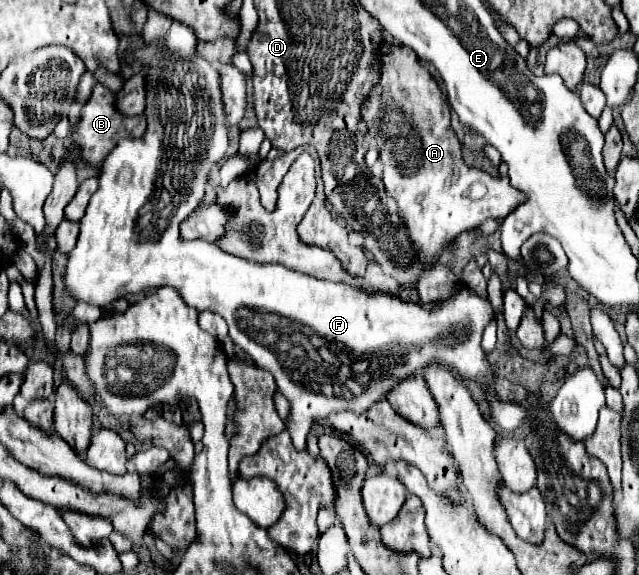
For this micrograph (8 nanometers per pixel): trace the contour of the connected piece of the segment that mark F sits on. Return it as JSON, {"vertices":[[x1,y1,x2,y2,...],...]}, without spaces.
{"vertices":[[173,22,167,38,135,52,135,60,147,66,145,116,149,128,143,138,121,140,105,158,99,176,99,190,89,200,85,216,81,218,77,246,67,254,69,262,63,278,67,292,79,302,103,308,105,304,129,294,171,286,189,306,221,314,227,320,233,342,243,348,257,366,275,376,279,392,289,400,285,428,297,450,305,448,307,432,315,420,327,418,333,412,353,412,357,416,365,414,399,382,411,378,413,374,423,374,423,370,431,364,443,364,453,368,459,378,479,382,485,390,491,418,503,432,513,432,523,422,533,418,531,410,501,402,495,392,495,366,487,360,487,354,481,348,483,330,495,320,495,310,489,298,481,298,467,284,455,284,453,298,447,298,443,304,421,306,391,292,367,292,345,282,317,280,281,264,257,264,225,254,211,242,181,238,181,218,185,218,203,198,207,174,227,152,227,128,217,70,203,58,195,56,195,44,197,36,193,30,181,22]]}

